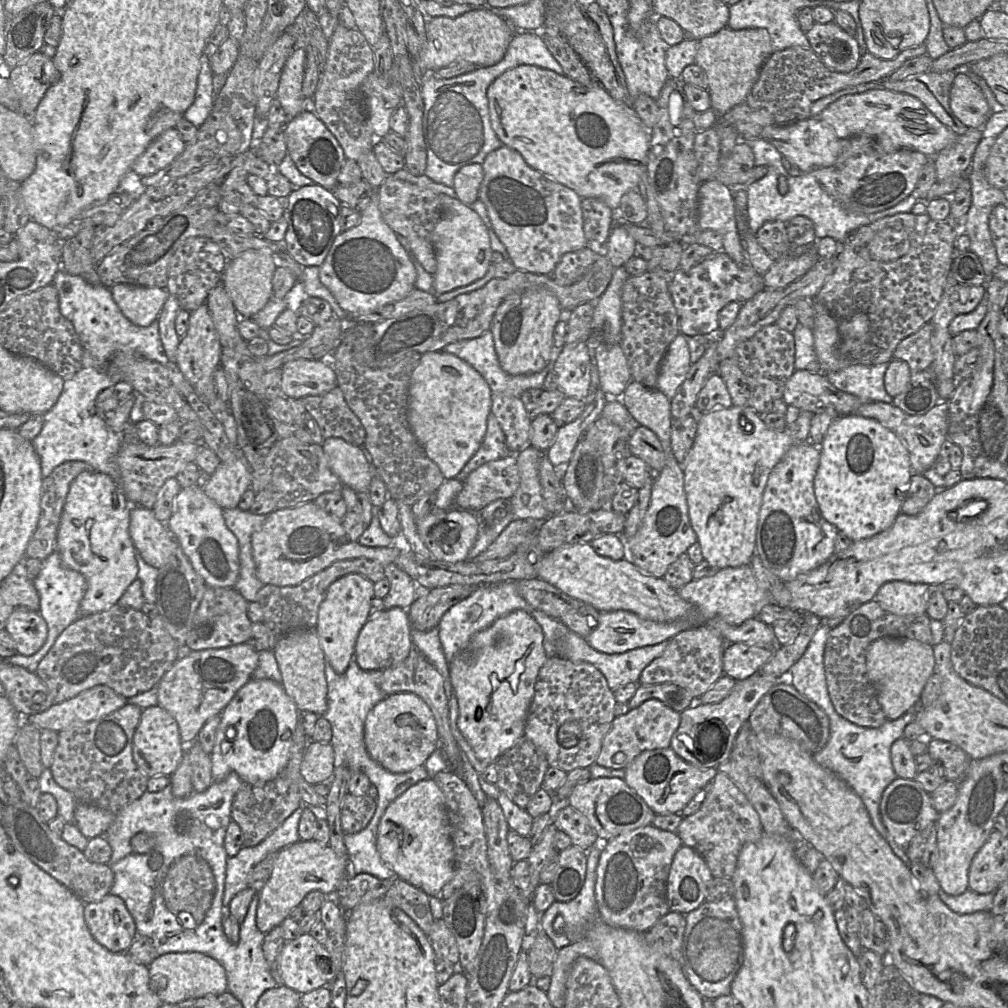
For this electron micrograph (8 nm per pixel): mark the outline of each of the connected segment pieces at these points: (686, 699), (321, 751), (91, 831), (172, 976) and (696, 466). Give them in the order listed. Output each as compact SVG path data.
M673 683L638 685L637 690L627 702L629 709L638 707L648 699L656 699L679 713L697 702L685 688Z
M311 741L300 764L302 778L311 785L327 781L334 769L334 751L329 743Z
M78 802L74 811L74 824L88 839L103 836L115 819L115 813L94 805Z
M199 952L168 953L157 957L149 965L149 986L156 993L157 975L168 979L168 986L158 994L162 1004L177 1004L194 998L220 995L228 991L227 976L223 966L214 958Z
M750 406L716 408L703 413L697 423L693 445L682 466L684 491L688 505L688 516L700 544L703 560L718 569L740 567L751 563L755 554L757 525L763 492L774 467L786 452L795 444L806 442L809 438L813 413L801 411L798 419L784 429L774 432L768 429L763 420Z

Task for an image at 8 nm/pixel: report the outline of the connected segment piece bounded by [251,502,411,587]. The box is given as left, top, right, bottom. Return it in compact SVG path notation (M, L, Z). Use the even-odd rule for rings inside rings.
M314 502L277 509L269 513L262 527L254 532L251 537L252 556L258 580L263 585L296 586L339 560L365 558L377 562L385 568L392 564L400 554L411 551L410 548L398 549L397 547L367 547L360 545L348 538L341 522L319 508Z

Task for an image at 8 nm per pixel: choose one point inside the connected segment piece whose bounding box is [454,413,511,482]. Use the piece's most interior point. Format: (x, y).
(493, 447)

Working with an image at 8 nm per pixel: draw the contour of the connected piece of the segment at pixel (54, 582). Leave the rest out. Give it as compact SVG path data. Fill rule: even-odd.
M55 550L43 562L41 570L34 580L34 586L40 598L39 613L45 619L48 627L46 642L38 652L31 656L16 654L3 661L36 673L39 663L53 646L57 637L81 616L80 603L86 592L87 582L82 574L64 566L60 553Z

